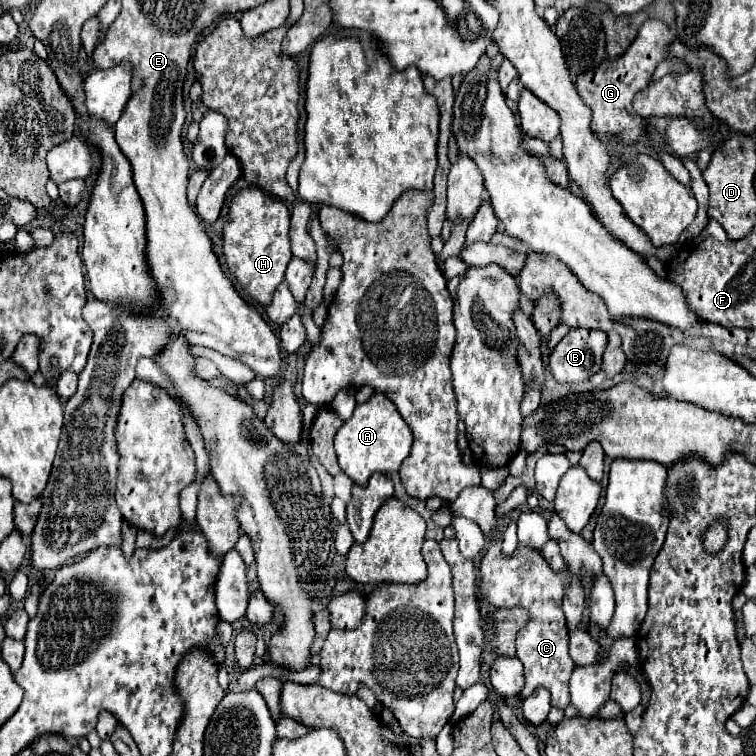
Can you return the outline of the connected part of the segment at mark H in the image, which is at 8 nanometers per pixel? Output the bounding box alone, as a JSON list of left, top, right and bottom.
[222,187,292,307]

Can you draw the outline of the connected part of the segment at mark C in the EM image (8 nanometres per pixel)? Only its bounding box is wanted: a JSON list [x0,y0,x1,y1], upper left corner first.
[478,531,574,709]

